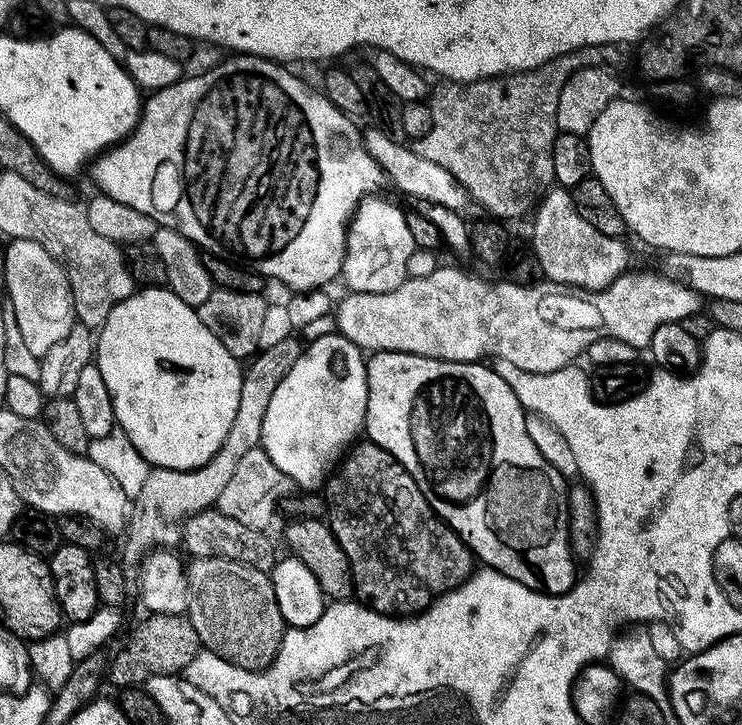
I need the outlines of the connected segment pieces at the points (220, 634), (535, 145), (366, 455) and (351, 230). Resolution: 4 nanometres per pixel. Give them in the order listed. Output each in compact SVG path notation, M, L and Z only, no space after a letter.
M214 558L191 559L186 574L189 584L189 604L186 615L197 631L201 645L207 651L242 669L263 671L268 668L276 659L286 631L286 623L278 608L271 575L254 570L244 563L234 562L232 559Z
M595 44L594 46L586 46L585 48L579 48L573 52L562 54L558 58L551 60L549 64L543 64L541 68L535 68L534 70L513 72L507 76L492 76L489 80L475 80L469 84L458 84L455 82L441 83L438 118L433 119L432 125L430 126L430 134L426 134L420 140L415 141L415 150L422 158L430 158L430 162L435 162L438 166L442 166L442 170L450 170L450 174L467 190L469 197L471 197L475 203L477 200L477 202L488 211L485 213L487 213L489 217L495 218L497 221L501 222L516 220L519 216L524 215L527 217L529 213L537 207L538 201L543 197L544 193L549 191L554 184L554 142L558 135L555 114L557 113L558 100L562 86L565 86L567 80L580 68L605 66L605 68L613 70L619 69L619 64L624 60L624 56L620 52L623 51L615 44Z
M371 442L353 443L334 475L327 481L327 523L338 538L352 571L352 587L357 601L370 600L377 608L411 611L420 608L441 588L451 587L468 572L468 554L452 532L428 511L428 505L412 480L400 471L400 463L386 450Z
M380 194L365 196L348 221L342 280L353 292L386 294L398 290L398 286L408 279L406 262L410 262L410 254L417 246L414 238L410 238L410 226L406 226L405 209L382 197Z

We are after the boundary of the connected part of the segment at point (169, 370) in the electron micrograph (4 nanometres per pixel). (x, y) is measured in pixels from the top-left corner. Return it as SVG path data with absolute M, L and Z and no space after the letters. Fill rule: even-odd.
M144 286L133 292L130 298L118 302L114 310L110 310L110 318L106 318L103 328L99 329L95 342L94 363L102 372L102 379L106 382L110 398L113 400L119 431L124 432L126 438L130 438L130 442L134 442L138 454L142 454L142 458L146 458L152 468L194 470L210 462L210 458L218 454L222 442L226 442L226 434L230 434L230 426L234 426L238 394L242 390L242 364L230 354L230 350L226 350L226 346L222 346L222 342L218 342L218 338L214 338L214 334L210 334L210 330L206 330L206 326L202 326L202 318L197 309L186 306L186 302L182 302L182 298L178 298L178 294L174 294L167 286Z

